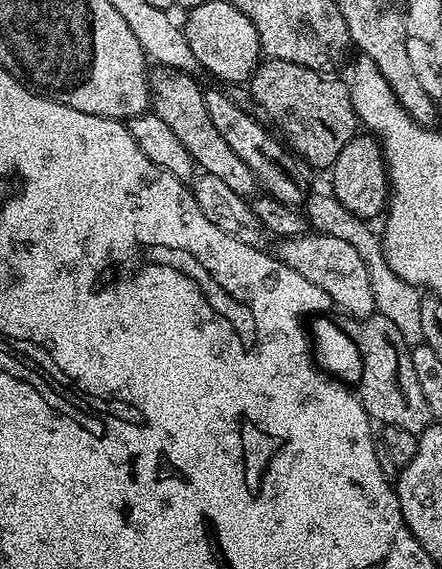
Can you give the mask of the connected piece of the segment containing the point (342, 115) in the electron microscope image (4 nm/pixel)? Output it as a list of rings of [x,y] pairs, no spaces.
[[[265,58],[250,80],[257,105],[268,114],[267,122],[283,136],[287,146],[301,160],[304,158],[310,166],[324,169],[331,168],[332,163],[338,161],[338,153],[346,149],[346,141],[358,134],[349,84],[345,80],[343,83],[340,79],[328,78],[332,77],[294,65],[294,61]]]

